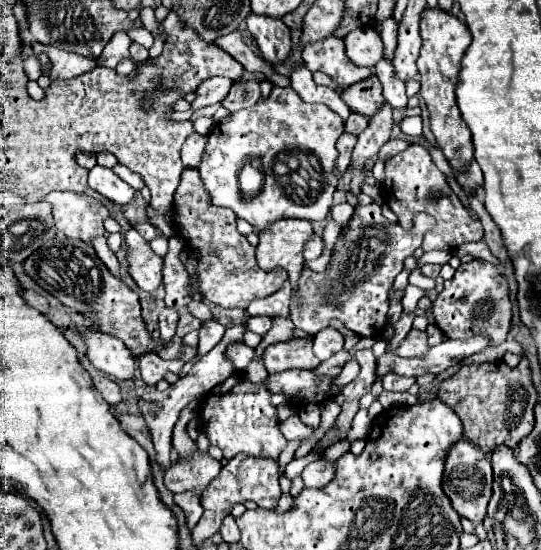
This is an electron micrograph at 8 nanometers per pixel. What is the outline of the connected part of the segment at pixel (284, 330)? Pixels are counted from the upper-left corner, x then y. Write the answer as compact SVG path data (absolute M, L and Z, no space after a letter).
M273 318L273 328L263 336L261 344L255 347L254 359L262 356L263 350L269 346L269 344L277 344L277 342L289 342L293 340L293 330L295 330L295 324L289 320L289 318Z

